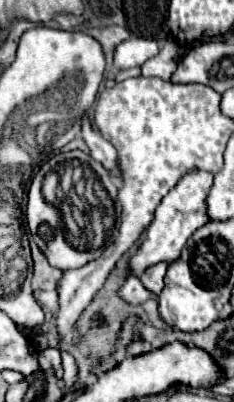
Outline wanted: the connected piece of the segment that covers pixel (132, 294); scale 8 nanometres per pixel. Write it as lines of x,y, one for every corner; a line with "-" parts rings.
130,276
128,282
118,290
118,294
120,294
122,298
126,298
126,302
130,302
130,304
142,304
142,302
146,302
148,298
154,298
154,296
156,296
156,294
150,294
150,290
146,290
146,288
142,286
140,278
136,278
136,276

